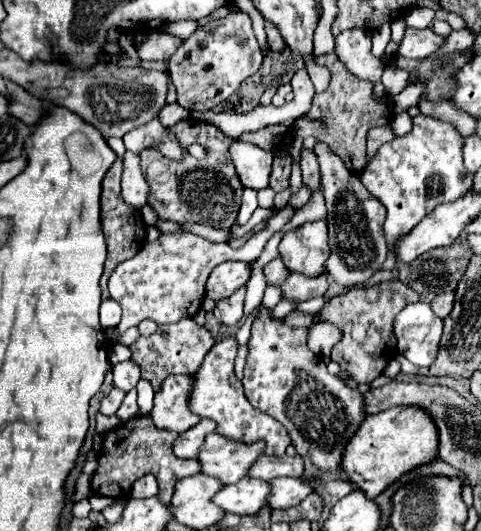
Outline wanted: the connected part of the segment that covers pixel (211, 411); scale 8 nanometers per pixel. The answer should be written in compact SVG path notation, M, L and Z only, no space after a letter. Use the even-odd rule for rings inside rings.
M228 337L220 343L216 343L200 371L196 373L196 383L192 389L192 397L190 397L190 407L196 415L200 417L208 417L214 419L218 423L218 433L222 433L228 439L234 441L242 441L242 443L252 443L252 441L266 441L266 455L284 455L286 447L290 445L290 435L288 431L284 431L284 425L276 419L272 419L270 415L266 415L260 409L254 409L242 389L242 383L236 379L234 375L234 357L236 357L236 349L238 343L234 337ZM234 343L234 347L232 347Z

